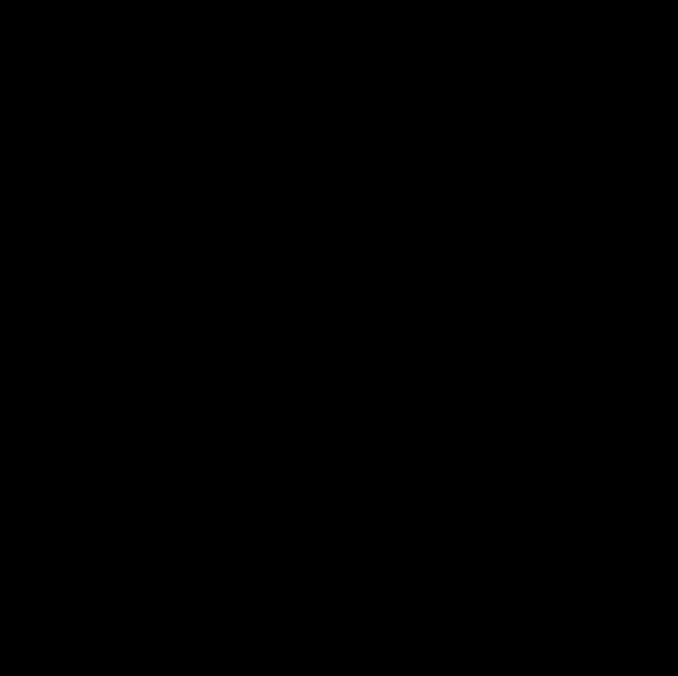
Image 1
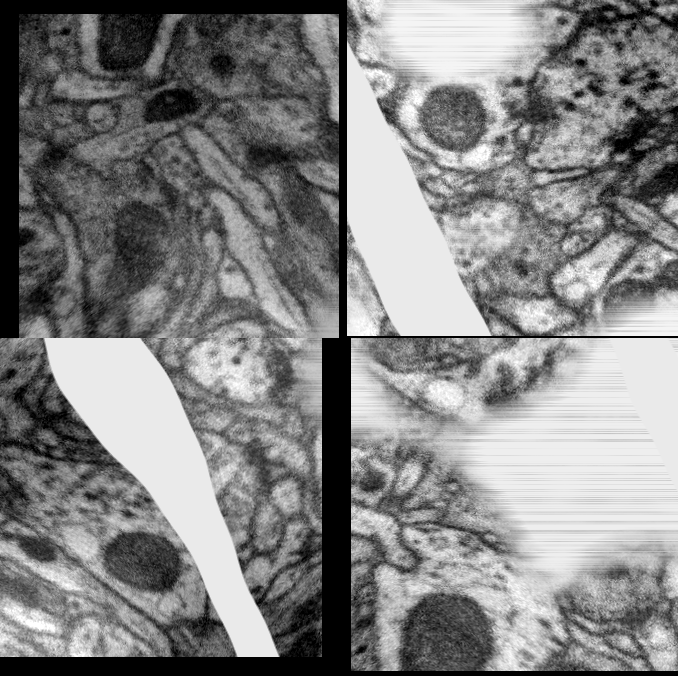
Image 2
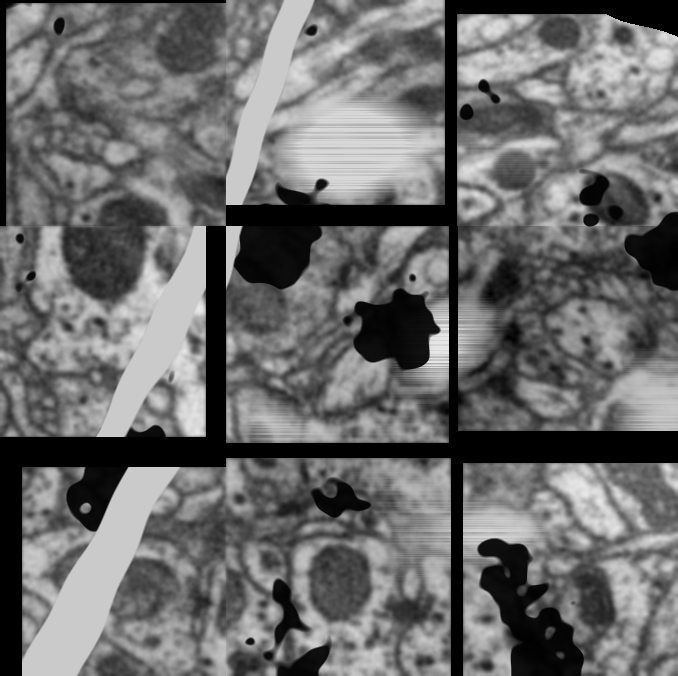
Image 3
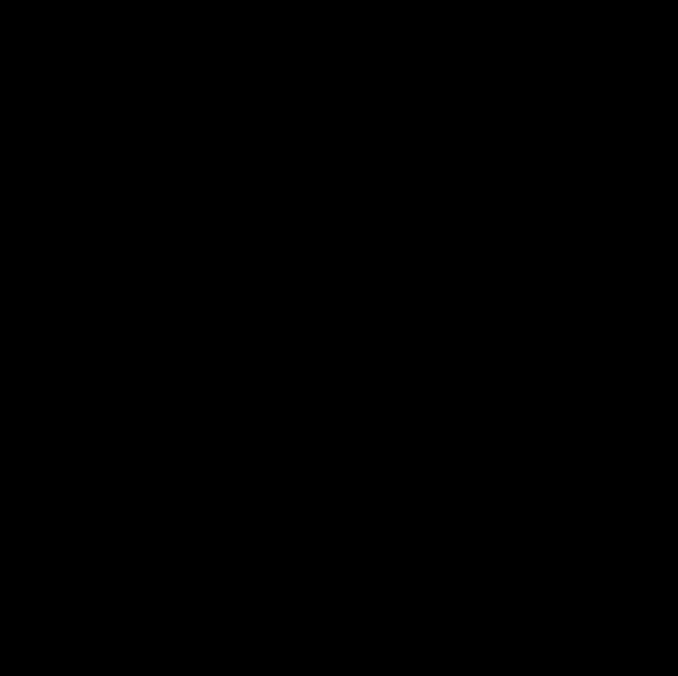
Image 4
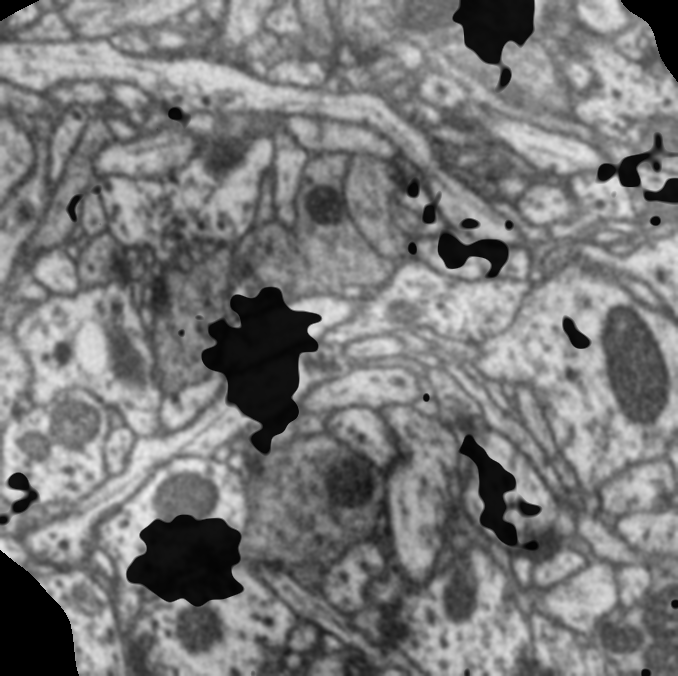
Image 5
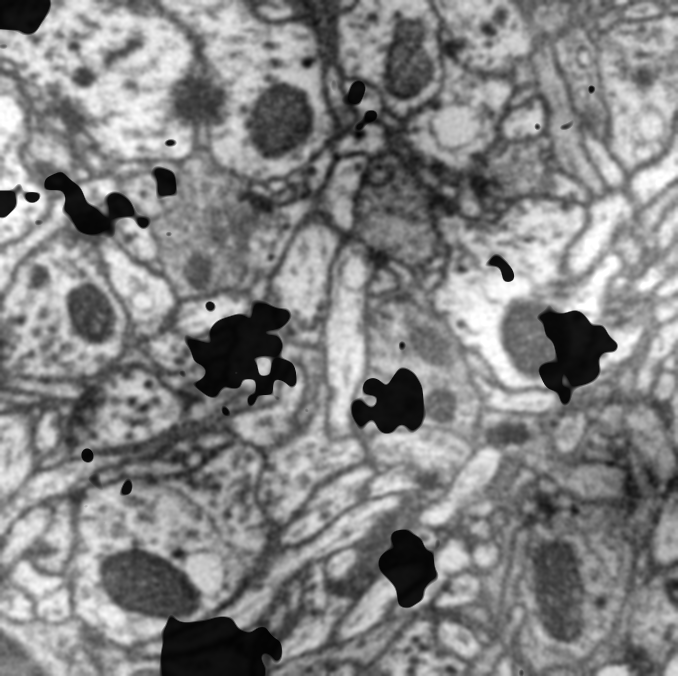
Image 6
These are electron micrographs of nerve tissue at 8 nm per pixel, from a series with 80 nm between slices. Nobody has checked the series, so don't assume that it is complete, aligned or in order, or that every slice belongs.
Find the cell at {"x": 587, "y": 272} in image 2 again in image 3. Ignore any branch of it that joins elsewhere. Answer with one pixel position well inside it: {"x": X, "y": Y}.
{"x": 572, "y": 477}

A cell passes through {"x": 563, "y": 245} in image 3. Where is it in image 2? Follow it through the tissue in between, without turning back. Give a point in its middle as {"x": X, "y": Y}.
{"x": 136, "y": 535}

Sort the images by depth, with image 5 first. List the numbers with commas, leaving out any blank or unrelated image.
5, 6, 2, 3

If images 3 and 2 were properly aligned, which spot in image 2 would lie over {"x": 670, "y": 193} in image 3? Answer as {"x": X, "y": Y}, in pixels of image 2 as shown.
{"x": 192, "y": 594}

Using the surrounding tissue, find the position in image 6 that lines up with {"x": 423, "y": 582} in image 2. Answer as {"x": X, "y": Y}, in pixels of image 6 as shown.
{"x": 563, "y": 281}

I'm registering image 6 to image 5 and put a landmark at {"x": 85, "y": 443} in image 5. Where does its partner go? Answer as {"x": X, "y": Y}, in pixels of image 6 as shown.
{"x": 390, "y": 73}

